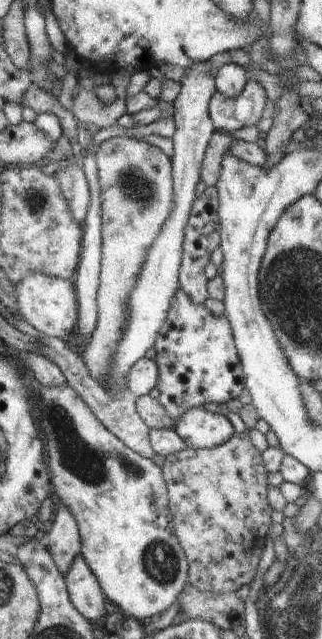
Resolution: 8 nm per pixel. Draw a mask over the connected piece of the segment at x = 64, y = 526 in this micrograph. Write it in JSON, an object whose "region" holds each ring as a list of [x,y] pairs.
{"region":[[[59,500],[53,526],[44,544],[49,550],[57,569],[65,577],[73,560],[80,554],[80,535],[76,519],[68,507]]]}

